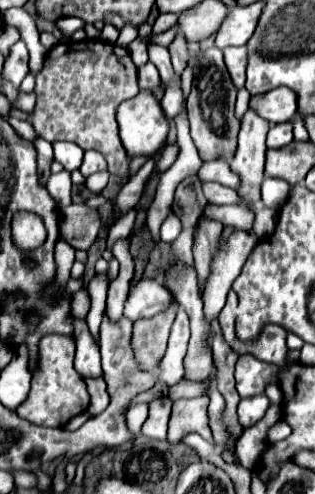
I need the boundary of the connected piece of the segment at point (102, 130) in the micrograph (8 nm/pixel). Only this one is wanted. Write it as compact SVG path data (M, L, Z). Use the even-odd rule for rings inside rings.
M89 38L57 44L47 52L45 66L37 74L37 106L33 110L31 124L47 142L69 140L79 144L83 150L93 148L101 152L107 160L109 172L113 176L127 178L131 156L123 150L115 110L121 100L133 98L137 92L137 66L125 48Z

